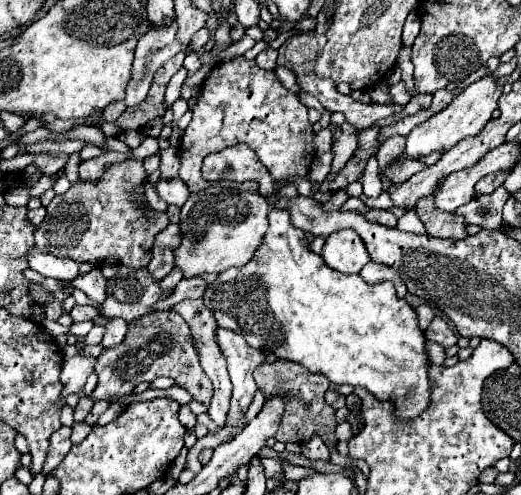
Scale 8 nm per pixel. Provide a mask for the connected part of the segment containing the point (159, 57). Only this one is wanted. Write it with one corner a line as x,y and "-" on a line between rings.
176,21
164,29
150,27
148,33
140,37
134,53
132,79
126,87
126,97
124,97
126,107
134,107
142,99
146,99
156,69
160,69
164,61
170,59
180,49
188,49
188,47
176,41

